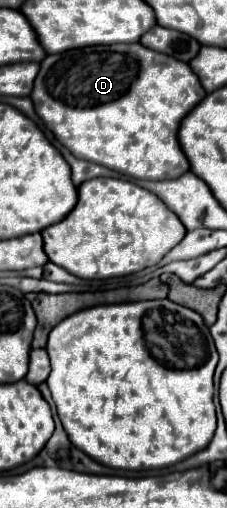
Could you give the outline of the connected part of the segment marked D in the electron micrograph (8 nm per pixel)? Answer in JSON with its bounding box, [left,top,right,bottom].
[31,43,205,181]

